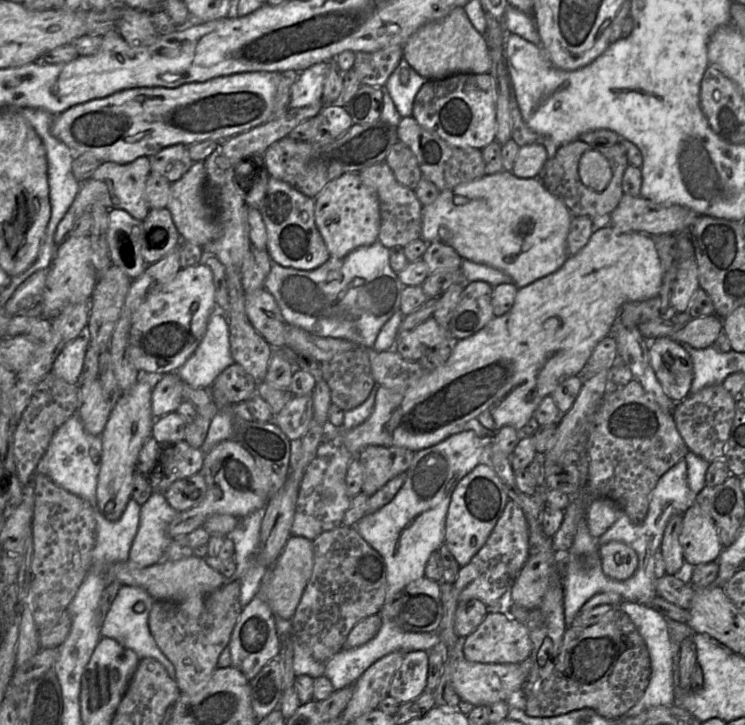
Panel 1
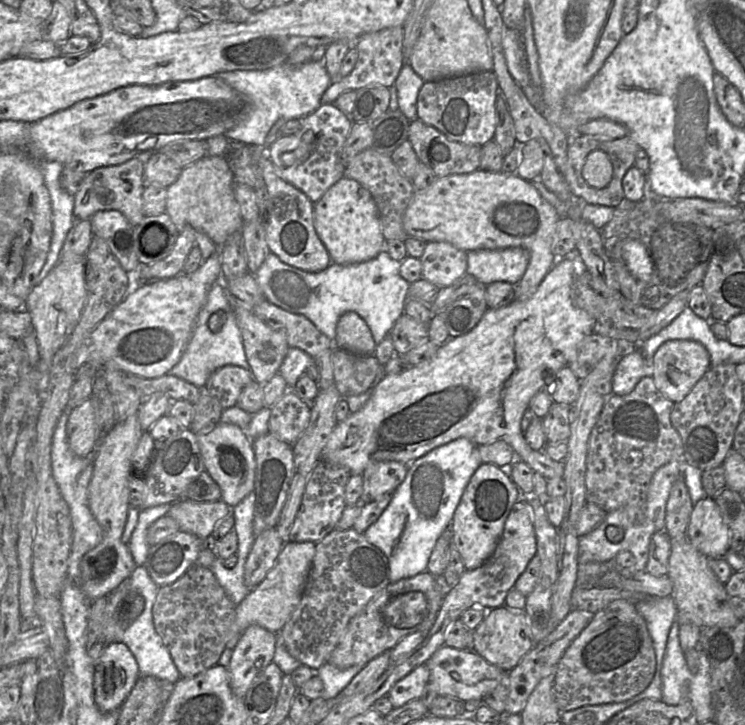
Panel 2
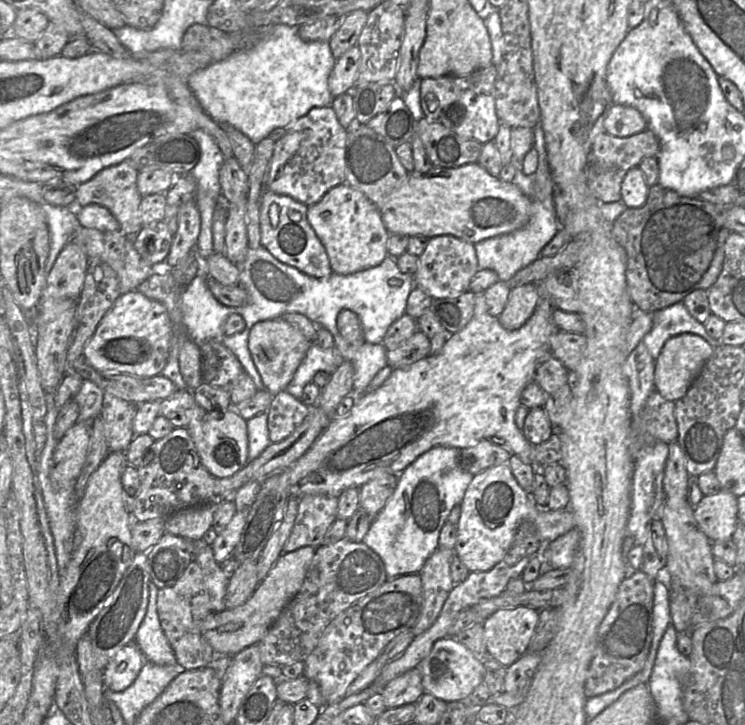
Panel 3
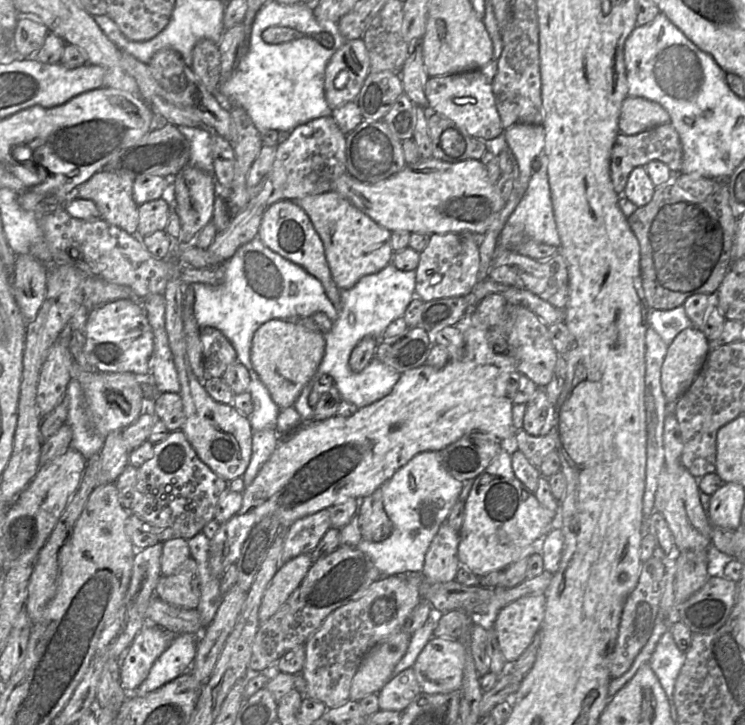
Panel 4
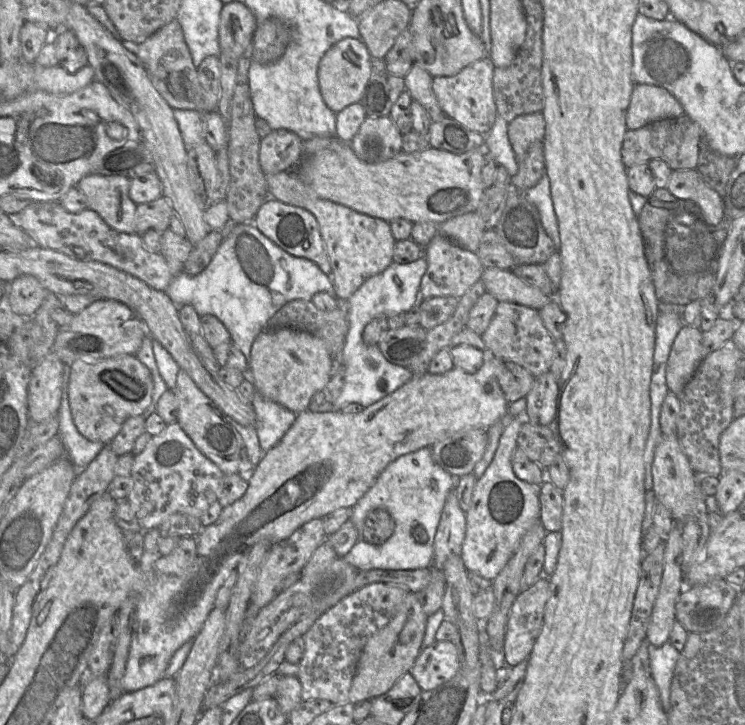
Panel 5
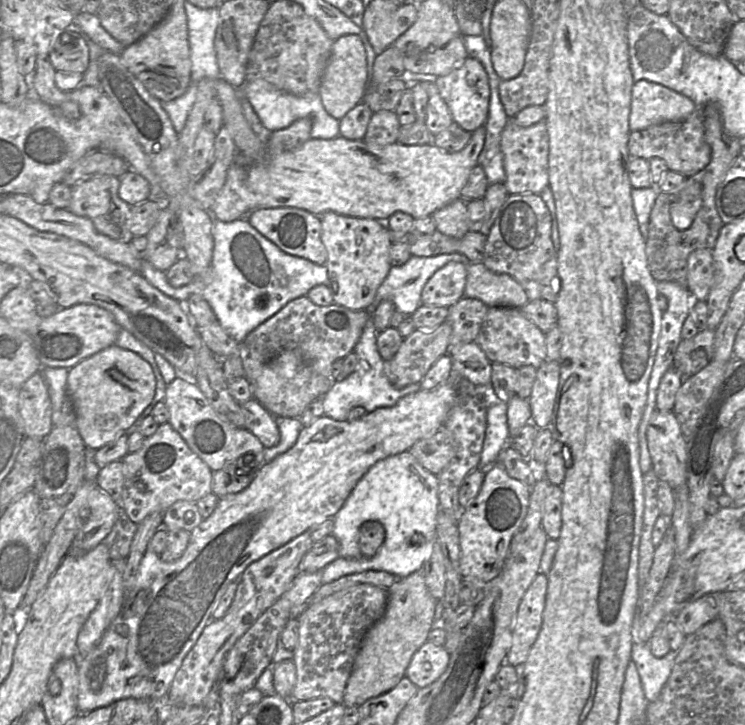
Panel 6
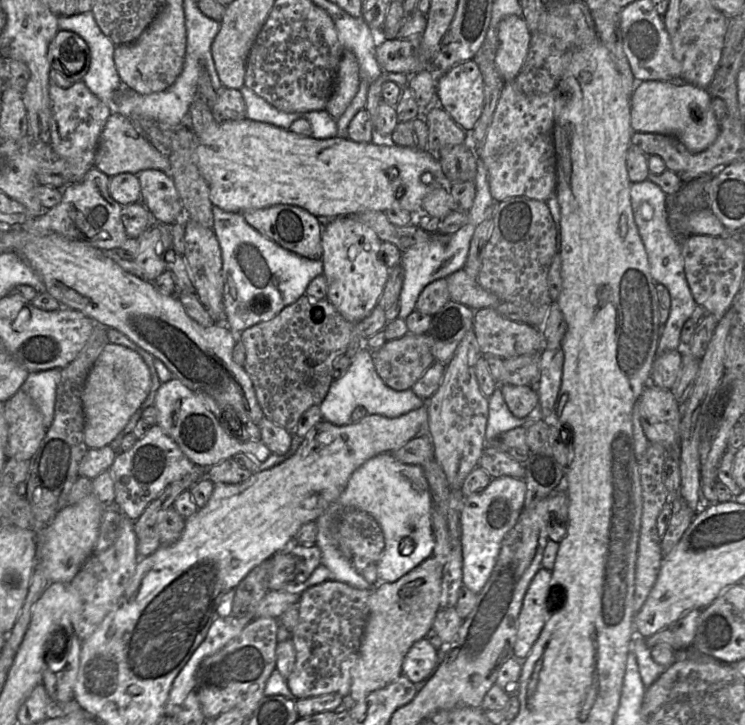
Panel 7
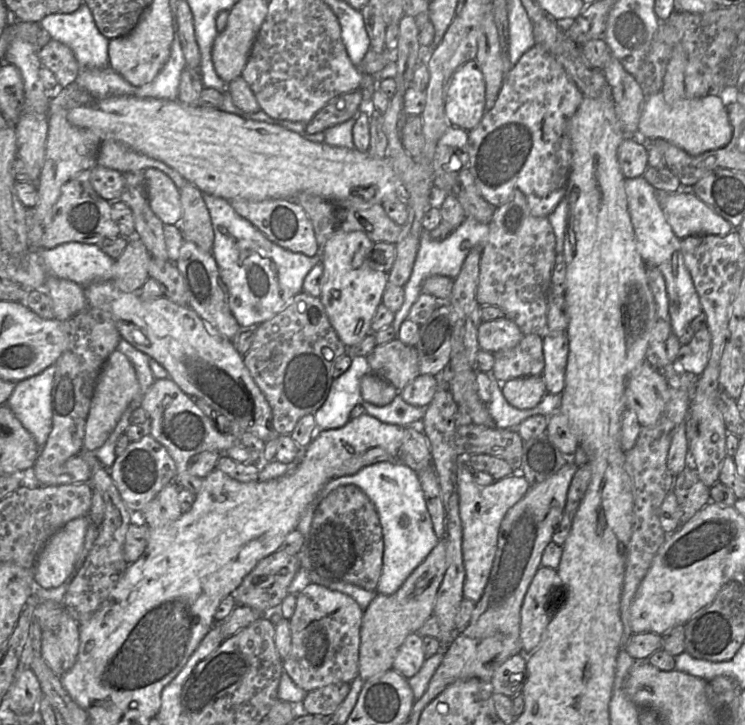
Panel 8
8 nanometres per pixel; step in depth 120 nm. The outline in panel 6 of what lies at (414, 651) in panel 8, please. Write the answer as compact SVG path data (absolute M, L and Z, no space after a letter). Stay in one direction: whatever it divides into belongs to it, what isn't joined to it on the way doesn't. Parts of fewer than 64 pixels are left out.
M425 642L413 655L405 675L420 689L436 681L446 670L450 654L444 646Z

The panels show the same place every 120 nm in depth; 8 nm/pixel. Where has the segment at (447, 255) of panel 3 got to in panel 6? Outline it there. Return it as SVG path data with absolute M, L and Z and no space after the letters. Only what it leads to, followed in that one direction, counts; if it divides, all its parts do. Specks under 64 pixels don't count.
M450 261L437 270L425 284L421 303L427 306L450 307L464 297L467 263Z

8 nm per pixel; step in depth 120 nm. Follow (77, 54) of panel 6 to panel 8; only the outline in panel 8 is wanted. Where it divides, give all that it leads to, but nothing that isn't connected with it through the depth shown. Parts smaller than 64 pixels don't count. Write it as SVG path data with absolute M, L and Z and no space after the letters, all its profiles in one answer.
M50 39L38 53L41 65L49 69L56 77L60 87L67 87L75 83L81 67L71 48Z

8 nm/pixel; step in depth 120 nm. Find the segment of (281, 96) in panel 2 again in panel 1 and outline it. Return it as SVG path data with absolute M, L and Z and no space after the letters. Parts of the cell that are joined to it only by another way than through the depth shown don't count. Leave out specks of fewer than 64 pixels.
M332 61L315 64L302 71L291 87L289 108L302 108L322 101L325 78Z

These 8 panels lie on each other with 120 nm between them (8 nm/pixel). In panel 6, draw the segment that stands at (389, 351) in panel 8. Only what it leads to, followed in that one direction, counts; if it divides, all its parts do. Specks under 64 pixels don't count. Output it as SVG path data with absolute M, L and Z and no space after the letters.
M444 321L432 330L417 330L403 339L397 353L389 361L384 361L384 373L390 384L402 389L412 384L419 384L432 365L443 355L448 354L452 328Z

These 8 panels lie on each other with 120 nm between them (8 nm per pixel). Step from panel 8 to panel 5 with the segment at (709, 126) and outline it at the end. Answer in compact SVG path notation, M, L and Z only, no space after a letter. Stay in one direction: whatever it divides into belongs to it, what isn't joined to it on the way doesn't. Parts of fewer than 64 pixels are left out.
M635 84L626 115L628 130L644 127L665 118L678 118L685 114L681 103L665 88Z

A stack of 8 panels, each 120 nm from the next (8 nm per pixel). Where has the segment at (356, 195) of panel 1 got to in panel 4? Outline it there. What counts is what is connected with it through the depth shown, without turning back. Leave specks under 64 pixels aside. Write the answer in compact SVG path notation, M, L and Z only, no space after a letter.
M337 192L308 195L294 201L309 216L321 238L331 275L339 290L352 288L363 276L375 274L392 262L391 232Z

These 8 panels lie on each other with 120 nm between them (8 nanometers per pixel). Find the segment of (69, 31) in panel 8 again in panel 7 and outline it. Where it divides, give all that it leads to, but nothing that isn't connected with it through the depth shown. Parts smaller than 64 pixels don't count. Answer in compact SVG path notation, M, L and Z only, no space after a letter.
M91 11L73 16L58 16L59 30L80 36L90 51L90 66L82 82L102 102L111 105L122 82L114 63L116 45L100 30Z

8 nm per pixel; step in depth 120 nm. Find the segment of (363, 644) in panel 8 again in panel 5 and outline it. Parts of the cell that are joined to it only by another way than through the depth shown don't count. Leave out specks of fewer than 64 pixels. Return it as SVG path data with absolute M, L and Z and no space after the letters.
M409 592L398 614L366 642L360 655L357 670L349 691L349 703L372 700L390 690L407 672L423 649L423 638L428 616L415 593Z

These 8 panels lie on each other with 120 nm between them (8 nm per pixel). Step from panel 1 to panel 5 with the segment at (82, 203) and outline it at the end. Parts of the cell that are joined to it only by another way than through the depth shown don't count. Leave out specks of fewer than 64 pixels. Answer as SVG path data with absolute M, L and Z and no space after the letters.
M88 174L76 185L84 196L87 209L96 212L112 229L132 234L135 232L136 204L129 197L130 180L122 176L99 176Z

